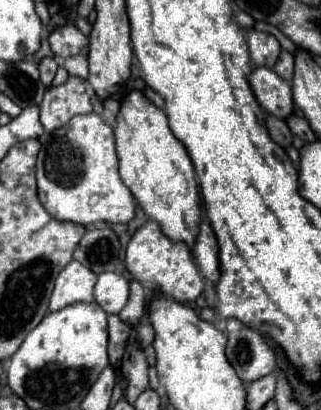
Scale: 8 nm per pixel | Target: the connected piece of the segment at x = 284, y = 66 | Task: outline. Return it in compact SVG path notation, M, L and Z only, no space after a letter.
M282 51L276 65L274 65L274 71L286 79L286 81L292 81L292 73L294 73L294 55L288 53L288 51Z

